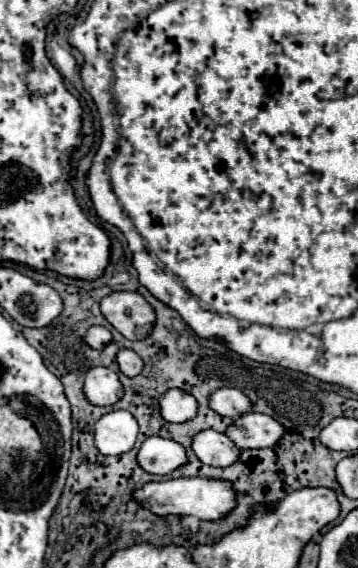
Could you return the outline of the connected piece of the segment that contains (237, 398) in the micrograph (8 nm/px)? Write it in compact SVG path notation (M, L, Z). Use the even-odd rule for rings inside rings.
M223 387L223 389L217 389L213 393L213 397L209 397L209 407L223 415L223 417L239 417L243 413L249 413L251 411L251 401L247 399L247 395L239 389L233 389L233 387Z

